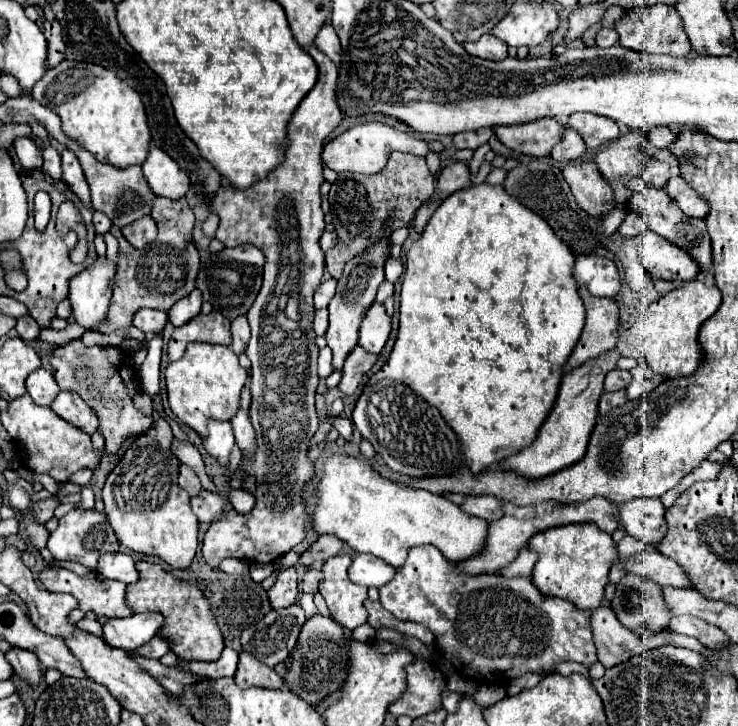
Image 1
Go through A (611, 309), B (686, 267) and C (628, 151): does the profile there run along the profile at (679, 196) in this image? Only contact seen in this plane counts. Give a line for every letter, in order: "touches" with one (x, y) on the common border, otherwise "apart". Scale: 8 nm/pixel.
A: apart
B: apart
C: touches (669, 178)

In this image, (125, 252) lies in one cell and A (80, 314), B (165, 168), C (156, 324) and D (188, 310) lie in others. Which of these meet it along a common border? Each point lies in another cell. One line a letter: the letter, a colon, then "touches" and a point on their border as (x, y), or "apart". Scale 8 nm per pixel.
A: touches (110, 299)
B: touches (168, 197)
C: touches (146, 307)
D: touches (180, 299)

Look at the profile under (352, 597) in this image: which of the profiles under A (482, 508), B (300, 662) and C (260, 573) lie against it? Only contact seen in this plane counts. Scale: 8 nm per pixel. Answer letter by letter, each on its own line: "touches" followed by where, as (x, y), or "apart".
A: apart
B: touches (340, 624)
C: apart

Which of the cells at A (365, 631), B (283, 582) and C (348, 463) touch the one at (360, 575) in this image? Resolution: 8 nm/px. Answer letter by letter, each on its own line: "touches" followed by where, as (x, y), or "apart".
A: apart
B: apart
C: touches (378, 557)

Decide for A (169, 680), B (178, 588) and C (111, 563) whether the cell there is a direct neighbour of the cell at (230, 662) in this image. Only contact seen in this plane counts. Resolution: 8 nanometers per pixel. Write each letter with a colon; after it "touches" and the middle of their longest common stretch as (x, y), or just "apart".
A: touches (186, 671)
B: touches (204, 660)
C: apart

